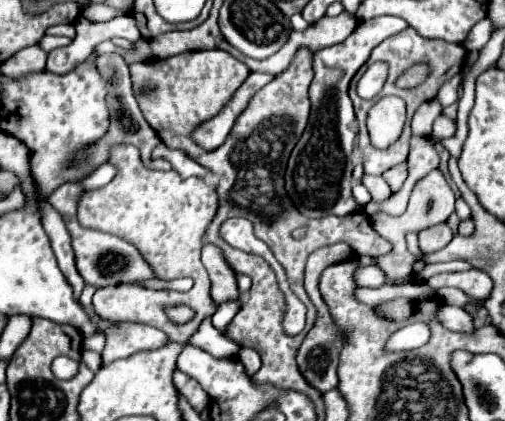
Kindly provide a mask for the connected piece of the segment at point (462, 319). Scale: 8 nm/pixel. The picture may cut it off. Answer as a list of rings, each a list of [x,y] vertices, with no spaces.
[[[441,305],[437,309],[435,317],[449,331],[461,331],[461,333],[471,333],[473,331],[473,317],[461,307]]]

